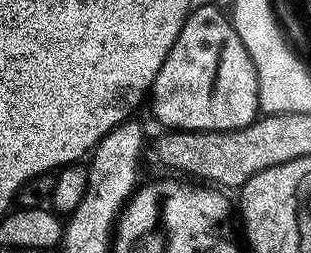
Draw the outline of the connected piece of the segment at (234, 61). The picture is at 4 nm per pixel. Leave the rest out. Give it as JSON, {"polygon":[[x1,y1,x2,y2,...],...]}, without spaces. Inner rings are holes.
{"polygon":[[236,32,221,49,219,60,219,68,215,68,215,85,213,85,211,100,208,104,193,102,193,126,190,131,234,132,244,127,248,119,246,116,251,111,255,112,260,107,258,72]]}

